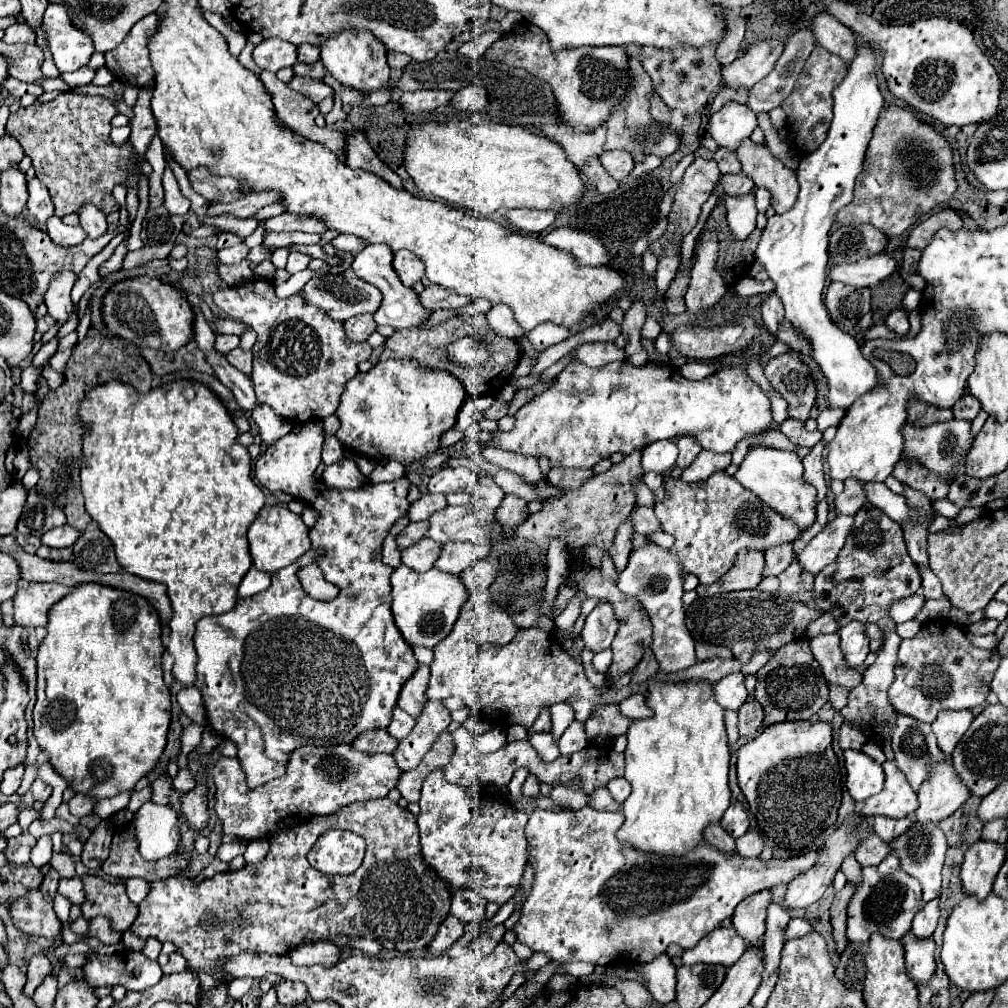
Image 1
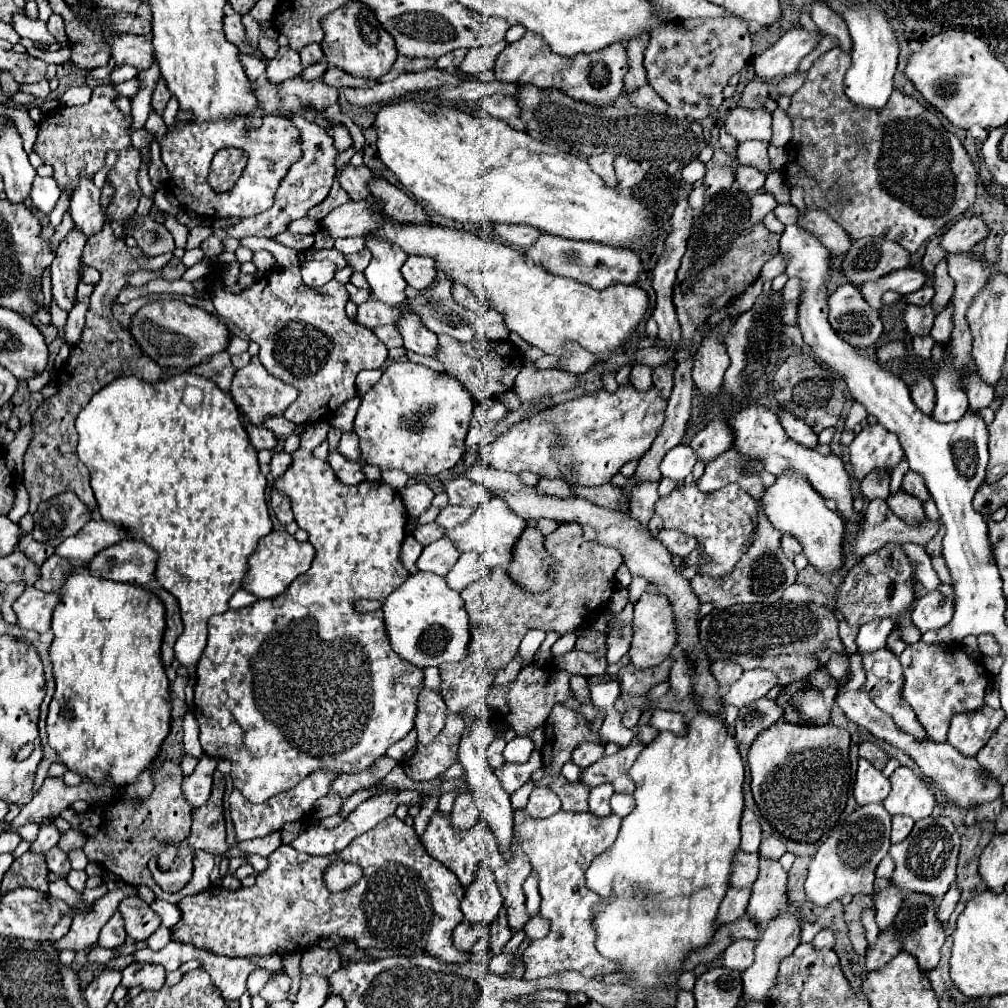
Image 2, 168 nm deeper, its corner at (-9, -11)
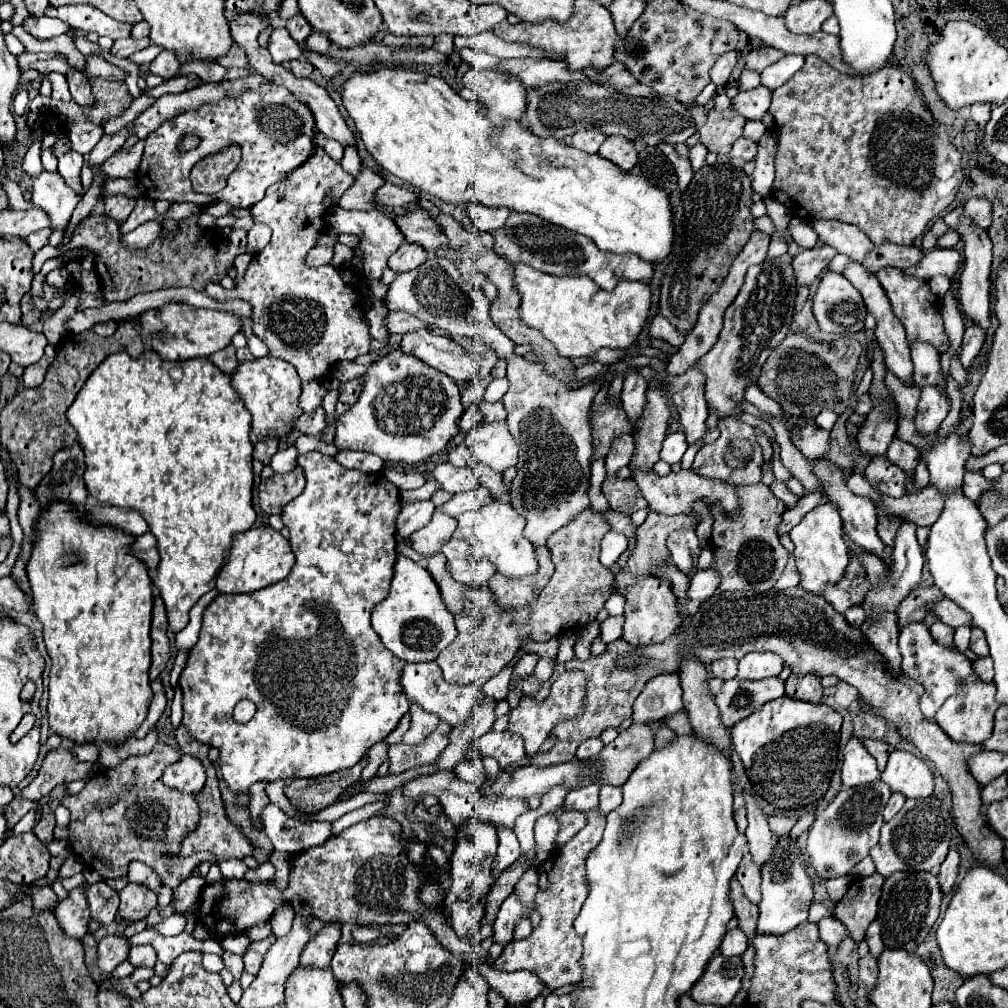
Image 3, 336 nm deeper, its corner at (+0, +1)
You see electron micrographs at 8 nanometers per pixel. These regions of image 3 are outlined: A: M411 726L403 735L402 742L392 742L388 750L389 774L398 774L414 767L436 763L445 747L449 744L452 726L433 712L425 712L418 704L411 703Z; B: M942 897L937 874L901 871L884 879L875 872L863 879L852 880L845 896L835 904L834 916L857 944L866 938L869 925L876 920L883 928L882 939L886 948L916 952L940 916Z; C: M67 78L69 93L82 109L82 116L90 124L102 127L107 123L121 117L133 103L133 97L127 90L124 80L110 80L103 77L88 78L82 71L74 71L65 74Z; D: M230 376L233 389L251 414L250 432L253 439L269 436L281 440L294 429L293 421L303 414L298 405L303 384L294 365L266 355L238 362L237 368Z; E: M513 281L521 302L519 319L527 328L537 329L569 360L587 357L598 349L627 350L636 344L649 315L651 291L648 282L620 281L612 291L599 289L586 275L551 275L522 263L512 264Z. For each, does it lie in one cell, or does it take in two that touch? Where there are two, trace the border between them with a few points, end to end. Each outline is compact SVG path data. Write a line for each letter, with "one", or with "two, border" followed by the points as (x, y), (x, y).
A: two, border (440, 720), (436, 727), (420, 742), (416, 744), (402, 742)
B: two, border (885, 879), (882, 883), (880, 897), (877, 902), (876, 919)
C: two, border (89, 78), (91, 101), (86, 105), (80, 106)
D: one
E: one

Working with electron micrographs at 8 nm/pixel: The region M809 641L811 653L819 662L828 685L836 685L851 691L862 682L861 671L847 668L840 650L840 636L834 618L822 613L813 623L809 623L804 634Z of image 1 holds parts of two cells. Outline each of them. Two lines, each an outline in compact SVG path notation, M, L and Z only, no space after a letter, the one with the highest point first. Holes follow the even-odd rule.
M822 613L813 623L808 624L804 634L804 640L810 641L813 637L823 633L838 633L837 623L827 613Z
M823 633L809 641L811 653L819 662L828 685L836 685L851 691L862 682L861 671L847 668L840 650L838 633Z

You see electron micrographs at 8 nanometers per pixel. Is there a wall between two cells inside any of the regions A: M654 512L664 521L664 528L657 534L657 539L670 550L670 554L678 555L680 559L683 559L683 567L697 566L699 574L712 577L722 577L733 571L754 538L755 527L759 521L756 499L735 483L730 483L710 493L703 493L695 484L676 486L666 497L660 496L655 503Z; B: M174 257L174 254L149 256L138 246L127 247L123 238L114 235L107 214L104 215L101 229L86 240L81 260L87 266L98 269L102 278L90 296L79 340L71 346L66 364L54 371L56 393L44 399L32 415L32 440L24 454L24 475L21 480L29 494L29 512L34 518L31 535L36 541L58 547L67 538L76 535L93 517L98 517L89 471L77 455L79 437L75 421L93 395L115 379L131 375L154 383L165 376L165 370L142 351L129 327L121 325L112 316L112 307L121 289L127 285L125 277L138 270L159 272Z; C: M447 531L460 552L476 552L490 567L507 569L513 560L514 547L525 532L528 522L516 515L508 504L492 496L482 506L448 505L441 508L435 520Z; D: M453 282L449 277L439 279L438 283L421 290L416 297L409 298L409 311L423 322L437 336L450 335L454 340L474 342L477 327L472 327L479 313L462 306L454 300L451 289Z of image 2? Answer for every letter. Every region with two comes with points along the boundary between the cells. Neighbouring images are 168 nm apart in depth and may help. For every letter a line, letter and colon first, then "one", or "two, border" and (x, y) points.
A: two, border (664, 528), (680, 530), (696, 540), (695, 548), (683, 559)
B: two, border (32, 513), (43, 500), (68, 489), (76, 494), (94, 516)
C: two, border (478, 507), (463, 522), (447, 532)
D: one

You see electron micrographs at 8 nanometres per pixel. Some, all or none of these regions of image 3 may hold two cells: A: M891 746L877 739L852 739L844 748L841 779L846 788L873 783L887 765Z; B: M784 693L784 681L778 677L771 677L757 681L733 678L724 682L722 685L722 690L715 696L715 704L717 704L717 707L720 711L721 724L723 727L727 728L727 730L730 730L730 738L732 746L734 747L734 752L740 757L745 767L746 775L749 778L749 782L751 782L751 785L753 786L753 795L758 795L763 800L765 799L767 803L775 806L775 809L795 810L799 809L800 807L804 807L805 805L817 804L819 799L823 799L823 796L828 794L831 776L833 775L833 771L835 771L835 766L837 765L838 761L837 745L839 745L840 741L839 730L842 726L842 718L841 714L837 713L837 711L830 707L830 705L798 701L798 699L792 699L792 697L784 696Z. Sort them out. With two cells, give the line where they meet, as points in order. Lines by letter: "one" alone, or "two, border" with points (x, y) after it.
A: two, border (862, 740), (862, 745), (875, 760), (879, 772)
B: two, border (783, 696), (769, 700), (756, 711), (738, 720), (729, 729)

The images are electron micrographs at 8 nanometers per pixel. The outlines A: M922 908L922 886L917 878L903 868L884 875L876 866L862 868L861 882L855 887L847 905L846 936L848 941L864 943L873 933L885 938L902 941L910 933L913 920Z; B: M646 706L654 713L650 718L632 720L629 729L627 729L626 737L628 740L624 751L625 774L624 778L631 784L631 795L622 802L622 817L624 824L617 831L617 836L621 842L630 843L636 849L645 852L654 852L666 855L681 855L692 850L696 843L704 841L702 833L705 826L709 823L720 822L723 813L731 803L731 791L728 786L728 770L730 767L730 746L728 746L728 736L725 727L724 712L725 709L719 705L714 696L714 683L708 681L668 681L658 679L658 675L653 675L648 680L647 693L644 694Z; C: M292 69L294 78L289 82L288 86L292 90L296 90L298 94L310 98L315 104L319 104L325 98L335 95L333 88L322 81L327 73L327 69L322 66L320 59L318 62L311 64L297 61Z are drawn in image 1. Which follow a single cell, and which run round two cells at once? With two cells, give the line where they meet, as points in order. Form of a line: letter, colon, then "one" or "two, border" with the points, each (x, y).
A: one
B: one
C: two, border (294, 76), (300, 75), (321, 79)

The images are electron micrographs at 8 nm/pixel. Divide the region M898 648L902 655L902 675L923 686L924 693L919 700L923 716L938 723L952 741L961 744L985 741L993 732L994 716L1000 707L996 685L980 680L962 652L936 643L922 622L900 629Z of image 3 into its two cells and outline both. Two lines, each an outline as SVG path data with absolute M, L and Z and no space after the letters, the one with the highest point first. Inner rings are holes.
M922 622L900 629L898 648L902 655L902 675L923 686L924 693L920 697L919 705L923 716L934 720L943 702L954 695L961 683L974 673L972 663L962 652L936 643L931 637L930 630Z
M974 672L961 683L954 695L951 695L943 702L934 717L934 721L939 724L942 731L952 741L961 744L981 744L993 732L994 716L997 708L1000 707L999 702L997 702L996 691L997 688L994 683L983 682Z

